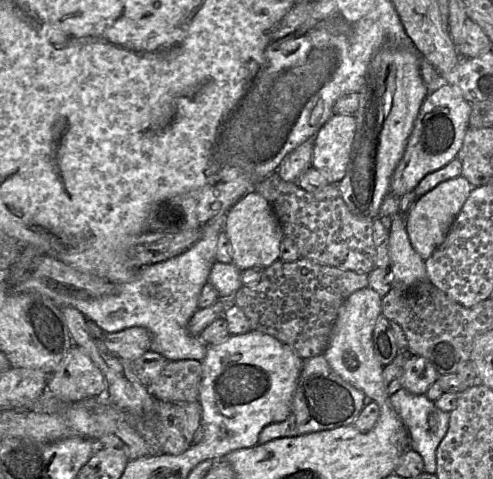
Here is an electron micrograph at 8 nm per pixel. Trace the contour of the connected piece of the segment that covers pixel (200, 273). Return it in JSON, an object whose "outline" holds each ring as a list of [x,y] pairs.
{"outline":[[[219,214],[202,226],[199,240],[188,250],[166,261],[154,263],[138,270],[135,277],[108,295],[90,297],[60,286],[50,287],[41,279],[25,279],[18,290],[35,289],[50,298],[59,308],[67,306],[78,309],[104,333],[116,333],[132,327],[143,327],[151,332],[150,351],[157,352],[169,361],[192,359],[202,361],[206,347],[199,336],[188,331],[188,323],[198,310],[198,300],[203,286],[216,261],[219,235],[224,232],[225,214]]]}

